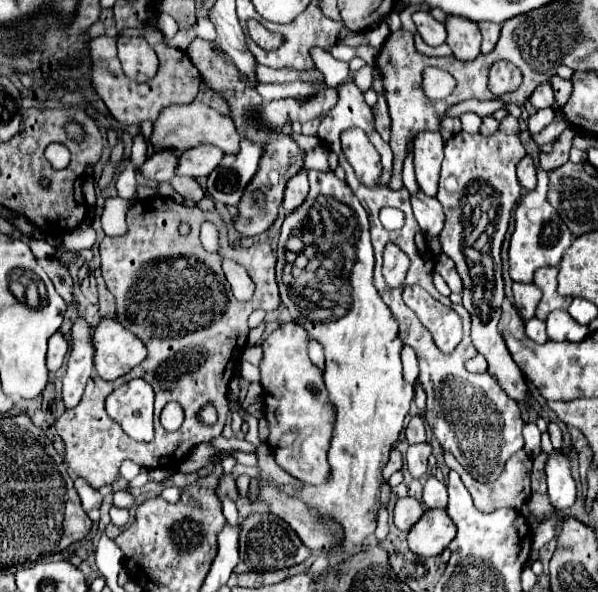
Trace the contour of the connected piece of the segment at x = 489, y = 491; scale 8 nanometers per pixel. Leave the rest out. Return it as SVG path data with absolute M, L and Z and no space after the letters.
M443 452L443 458L451 470L459 472L465 488L473 496L477 510L481 510L481 512L493 512L497 508L521 510L521 506L525 504L525 490L527 490L525 476L531 472L529 458L511 456L505 464L505 470L501 472L501 476L489 484L481 484L481 482L473 480L465 469L461 468L461 464L457 462L457 458L453 454Z

